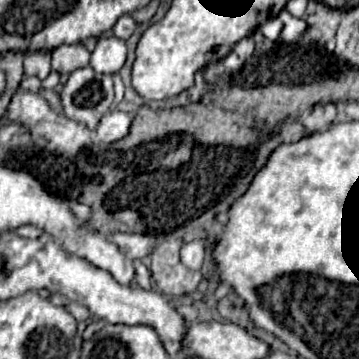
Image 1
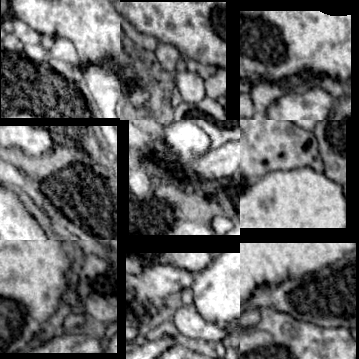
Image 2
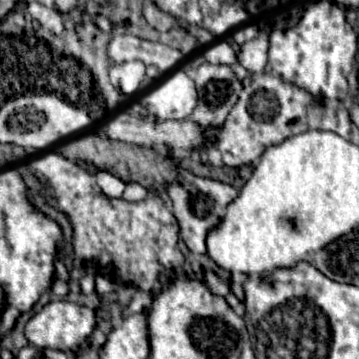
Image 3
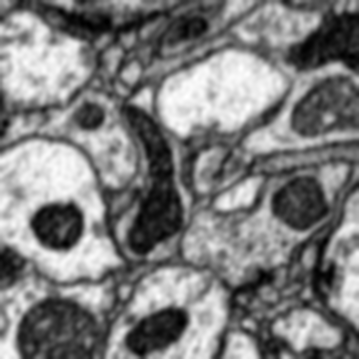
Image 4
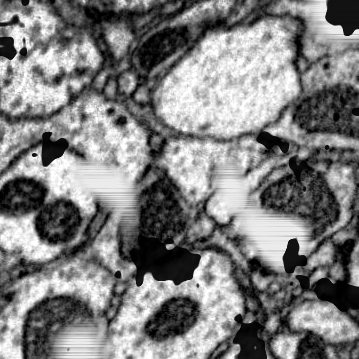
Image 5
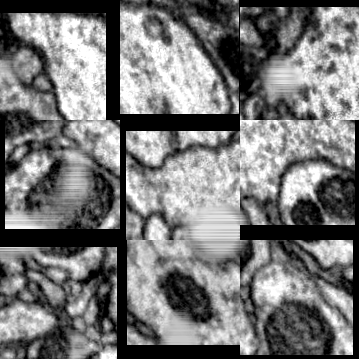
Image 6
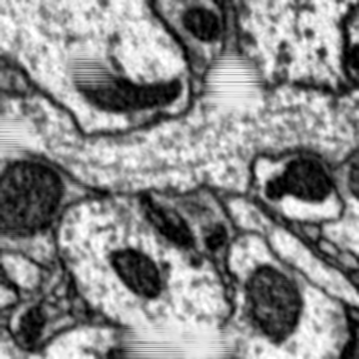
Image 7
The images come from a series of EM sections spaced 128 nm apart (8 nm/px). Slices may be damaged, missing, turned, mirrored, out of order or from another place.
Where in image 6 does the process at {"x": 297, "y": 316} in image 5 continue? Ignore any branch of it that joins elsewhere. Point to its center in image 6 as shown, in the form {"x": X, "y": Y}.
{"x": 20, "y": 322}

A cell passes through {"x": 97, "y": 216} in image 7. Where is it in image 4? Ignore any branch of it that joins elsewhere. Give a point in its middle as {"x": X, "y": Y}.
{"x": 173, "y": 324}

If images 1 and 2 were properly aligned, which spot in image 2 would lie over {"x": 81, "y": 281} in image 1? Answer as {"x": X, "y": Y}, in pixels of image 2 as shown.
{"x": 237, "y": 320}

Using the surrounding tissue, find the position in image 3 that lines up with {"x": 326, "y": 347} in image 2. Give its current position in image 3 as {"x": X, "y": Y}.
{"x": 349, "y": 309}

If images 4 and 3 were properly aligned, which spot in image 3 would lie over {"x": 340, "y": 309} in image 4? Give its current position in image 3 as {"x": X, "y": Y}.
{"x": 10, "y": 294}

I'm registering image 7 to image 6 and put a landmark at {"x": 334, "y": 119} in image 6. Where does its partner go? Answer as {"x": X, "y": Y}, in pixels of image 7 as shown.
{"x": 287, "y": 77}

